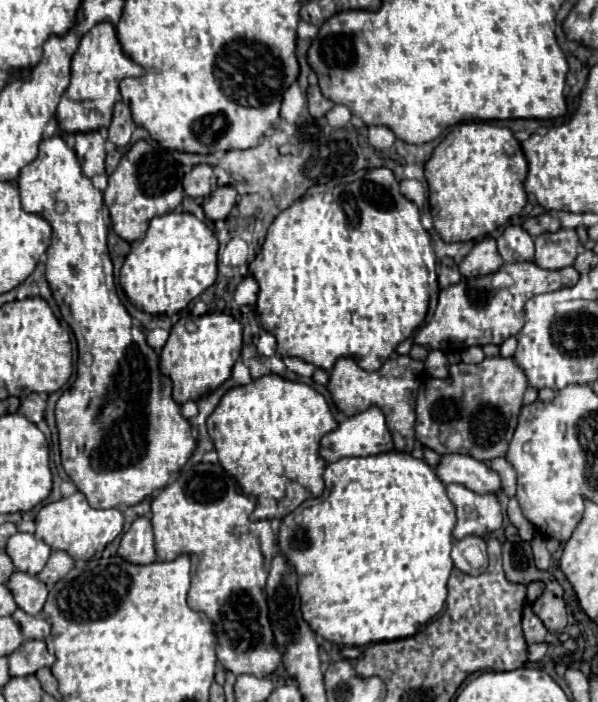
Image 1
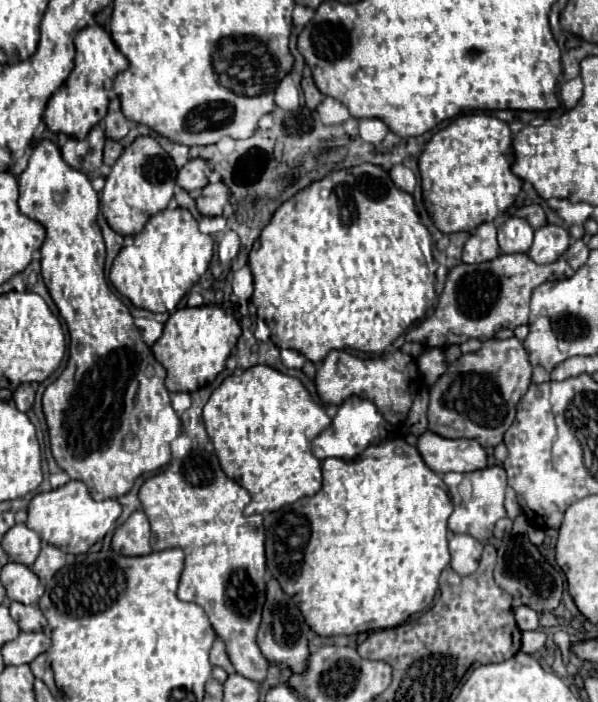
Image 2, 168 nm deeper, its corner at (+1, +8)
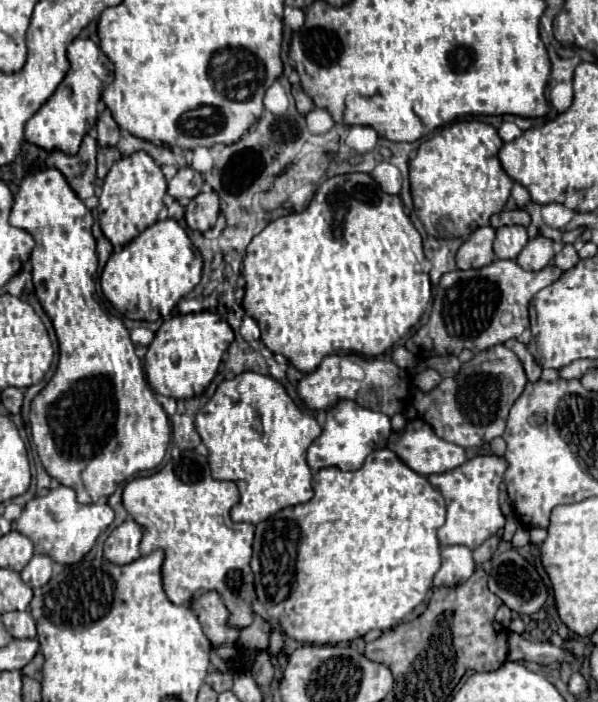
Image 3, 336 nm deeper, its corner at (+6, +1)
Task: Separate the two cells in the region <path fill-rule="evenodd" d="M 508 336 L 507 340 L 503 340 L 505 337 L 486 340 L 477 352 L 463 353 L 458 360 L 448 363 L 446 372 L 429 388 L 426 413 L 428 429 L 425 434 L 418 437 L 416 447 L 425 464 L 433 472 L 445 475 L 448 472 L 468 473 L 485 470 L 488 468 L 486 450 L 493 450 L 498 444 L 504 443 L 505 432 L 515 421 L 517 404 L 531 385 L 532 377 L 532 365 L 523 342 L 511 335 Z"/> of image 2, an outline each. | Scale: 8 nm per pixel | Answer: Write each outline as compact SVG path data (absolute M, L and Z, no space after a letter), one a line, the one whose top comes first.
M511 335L508 336L507 340L503 340L505 337L486 340L477 352L463 353L458 360L448 363L446 372L438 377L428 391L429 403L426 415L430 432L453 440L473 439L486 450L493 450L498 444L504 443L505 432L515 421L517 404L531 385L532 377L532 365L523 342Z
M427 429L418 437L416 446L425 464L445 475L448 472L468 473L488 468L487 452L473 439L442 438Z

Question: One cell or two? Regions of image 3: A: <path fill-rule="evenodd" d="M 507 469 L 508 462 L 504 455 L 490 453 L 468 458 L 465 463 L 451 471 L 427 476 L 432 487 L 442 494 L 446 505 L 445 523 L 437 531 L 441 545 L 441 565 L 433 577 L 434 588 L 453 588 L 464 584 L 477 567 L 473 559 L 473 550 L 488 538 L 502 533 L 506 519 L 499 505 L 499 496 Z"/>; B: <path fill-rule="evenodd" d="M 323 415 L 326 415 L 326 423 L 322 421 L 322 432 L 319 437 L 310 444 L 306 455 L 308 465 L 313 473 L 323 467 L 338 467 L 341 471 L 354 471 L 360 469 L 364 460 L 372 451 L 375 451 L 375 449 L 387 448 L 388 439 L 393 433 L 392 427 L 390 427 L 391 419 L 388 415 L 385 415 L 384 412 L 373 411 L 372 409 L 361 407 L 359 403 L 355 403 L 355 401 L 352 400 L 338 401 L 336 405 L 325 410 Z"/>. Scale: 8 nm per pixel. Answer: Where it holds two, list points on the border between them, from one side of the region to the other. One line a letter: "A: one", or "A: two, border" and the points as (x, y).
A: two, border (441, 548), (450, 544), (462, 544), (472, 550)
B: one

